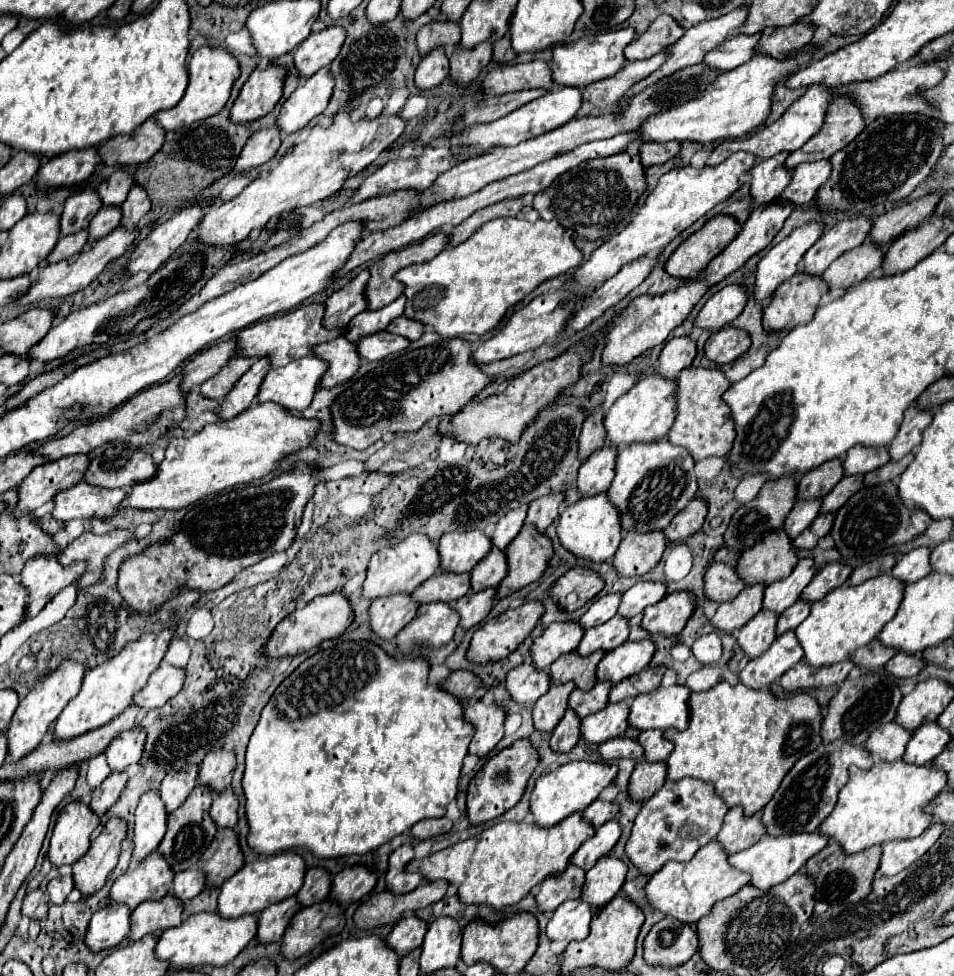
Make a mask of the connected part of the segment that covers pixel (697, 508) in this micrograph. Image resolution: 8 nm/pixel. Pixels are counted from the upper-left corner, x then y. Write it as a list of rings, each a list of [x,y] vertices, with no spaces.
[[[692,499],[664,529],[664,535],[670,543],[684,543],[694,531],[700,531],[706,517],[706,503],[702,499]]]

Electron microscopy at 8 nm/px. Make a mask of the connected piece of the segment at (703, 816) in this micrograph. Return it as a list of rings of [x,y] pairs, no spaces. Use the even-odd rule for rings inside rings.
[[[700,779],[666,781],[664,787],[642,805],[626,843],[626,855],[642,875],[654,875],[668,861],[690,861],[702,845],[718,835],[726,811],[726,803],[714,795],[712,785]]]

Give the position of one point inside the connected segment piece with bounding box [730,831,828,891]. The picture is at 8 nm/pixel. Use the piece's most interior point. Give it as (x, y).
(772, 860)

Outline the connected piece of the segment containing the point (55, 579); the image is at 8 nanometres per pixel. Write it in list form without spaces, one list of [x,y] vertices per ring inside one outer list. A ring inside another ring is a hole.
[[[60,553],[36,555],[36,559],[30,559],[26,563],[22,571],[22,585],[30,591],[26,619],[38,615],[56,593],[76,583],[80,575],[84,575],[84,563],[76,561],[70,565],[62,565],[58,557]]]

